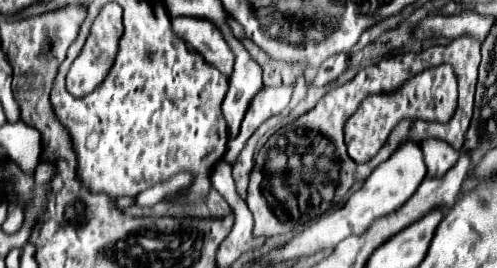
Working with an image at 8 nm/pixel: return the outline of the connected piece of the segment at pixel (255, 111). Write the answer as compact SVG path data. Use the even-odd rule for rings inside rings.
M264 87L260 89L258 95L254 95L254 99L250 101L250 107L244 115L244 121L242 121L242 127L240 127L240 135L230 141L230 147L224 155L224 159L228 163L234 163L234 159L238 157L238 153L242 151L242 147L246 145L246 141L250 139L250 135L266 121L270 119L272 115L280 113L282 109L286 109L286 105L290 103L290 97L292 97L292 87Z

